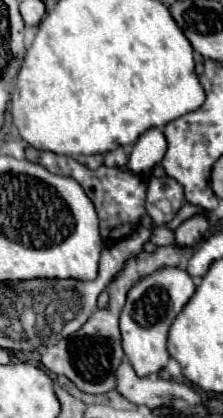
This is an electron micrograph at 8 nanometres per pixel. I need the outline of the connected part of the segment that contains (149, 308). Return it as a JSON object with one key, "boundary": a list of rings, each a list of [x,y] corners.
{"boundary":[[[163,267],[155,273],[143,277],[143,281],[137,281],[129,293],[127,303],[121,311],[121,335],[123,335],[123,349],[129,357],[135,373],[139,377],[147,377],[151,373],[159,373],[167,361],[167,333],[173,323],[173,319],[179,315],[183,305],[191,299],[195,293],[195,283],[191,275],[179,267]]]}

